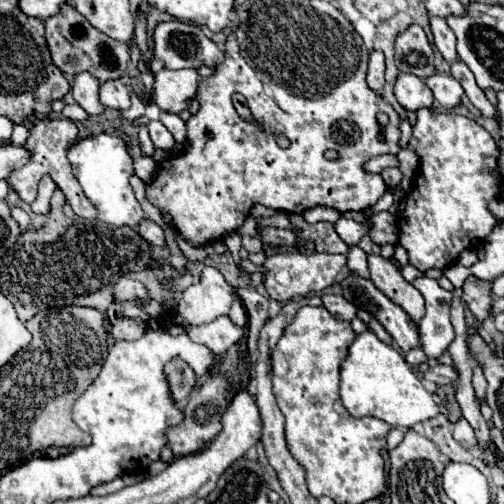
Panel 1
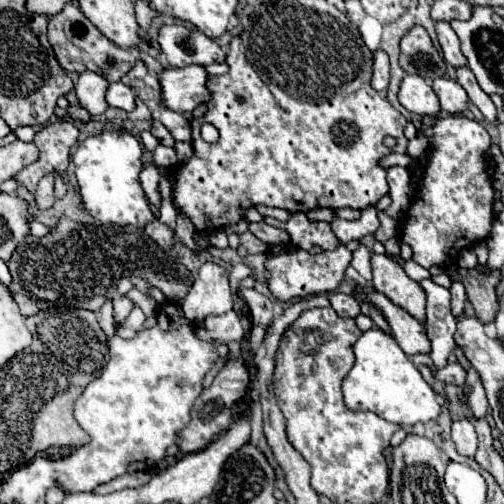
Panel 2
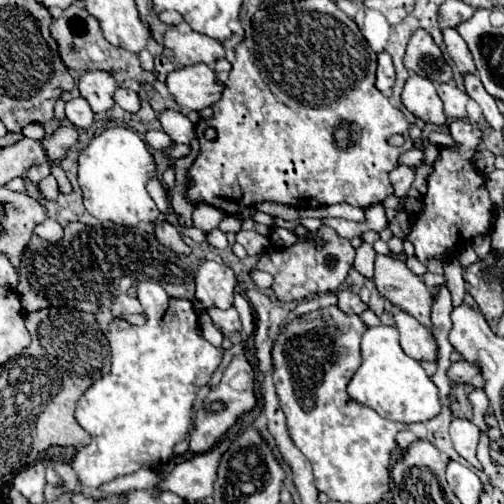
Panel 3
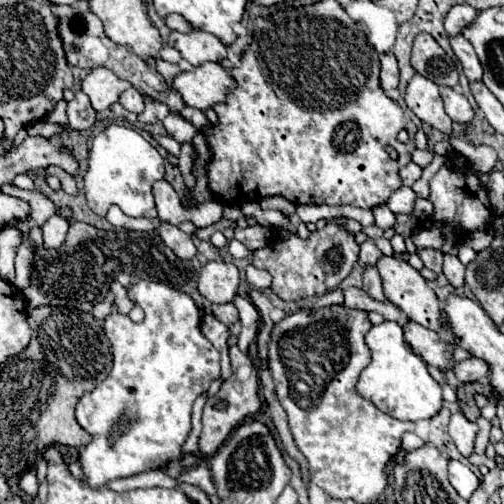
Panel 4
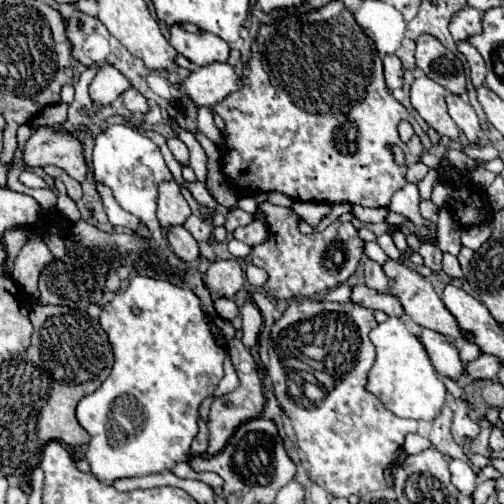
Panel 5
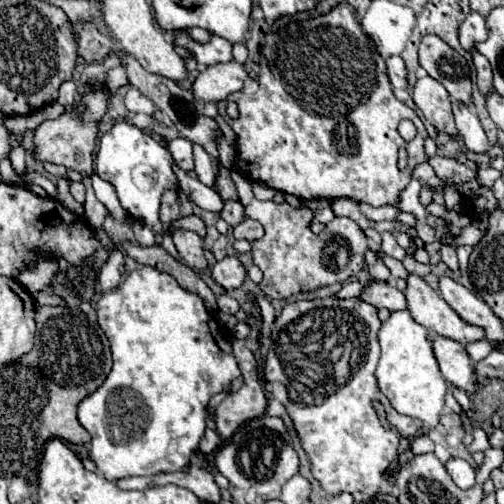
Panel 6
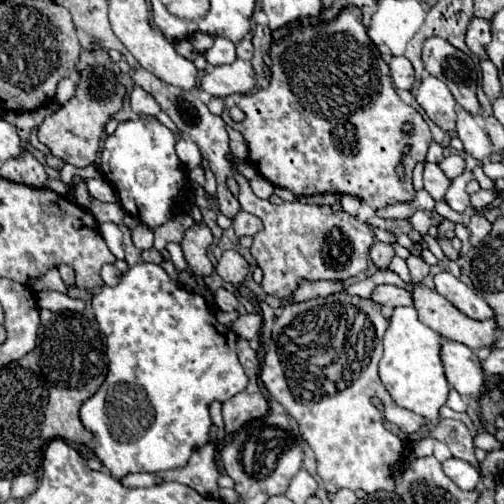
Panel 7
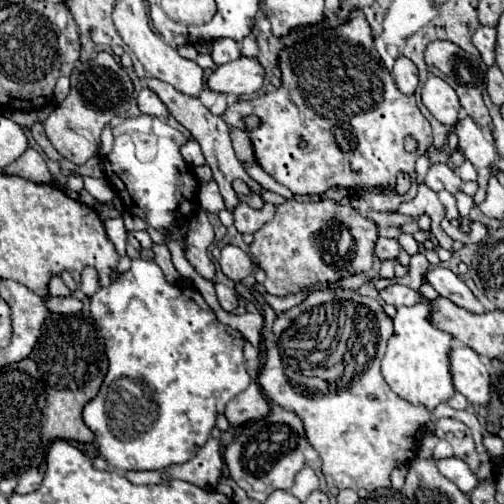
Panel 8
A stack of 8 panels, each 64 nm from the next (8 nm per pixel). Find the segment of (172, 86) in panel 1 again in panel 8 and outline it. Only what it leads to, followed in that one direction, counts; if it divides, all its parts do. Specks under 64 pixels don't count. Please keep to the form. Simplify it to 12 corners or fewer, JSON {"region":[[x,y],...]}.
{"region":[[240,56],[208,78],[214,92],[242,96],[264,84],[264,66]]}

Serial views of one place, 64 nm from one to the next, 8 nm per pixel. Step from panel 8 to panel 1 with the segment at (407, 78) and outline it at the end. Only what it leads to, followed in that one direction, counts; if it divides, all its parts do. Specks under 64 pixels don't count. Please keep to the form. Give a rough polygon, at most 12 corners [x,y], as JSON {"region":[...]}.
{"region":[[374,50],[368,64],[368,86],[384,88],[384,54]]}

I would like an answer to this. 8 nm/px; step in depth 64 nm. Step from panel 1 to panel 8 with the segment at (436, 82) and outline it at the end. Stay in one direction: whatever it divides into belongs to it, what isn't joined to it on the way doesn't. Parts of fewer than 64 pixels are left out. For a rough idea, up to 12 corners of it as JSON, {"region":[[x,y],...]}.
{"region":[[472,118],[458,120],[458,152],[478,172],[474,202],[486,198],[496,148]]}

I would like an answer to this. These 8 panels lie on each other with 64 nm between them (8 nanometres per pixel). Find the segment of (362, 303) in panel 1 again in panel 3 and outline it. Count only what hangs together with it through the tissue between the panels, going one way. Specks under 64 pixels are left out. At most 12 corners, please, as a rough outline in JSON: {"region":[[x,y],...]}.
{"region":[[392,306],[400,346],[416,360],[436,362],[434,334]]}

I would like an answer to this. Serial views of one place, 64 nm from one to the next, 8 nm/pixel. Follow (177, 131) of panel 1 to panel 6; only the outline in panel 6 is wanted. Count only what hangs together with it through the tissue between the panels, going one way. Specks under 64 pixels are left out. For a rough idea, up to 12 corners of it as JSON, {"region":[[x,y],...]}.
{"region":[[194,146],[200,182],[216,188],[214,164],[204,148]]}

